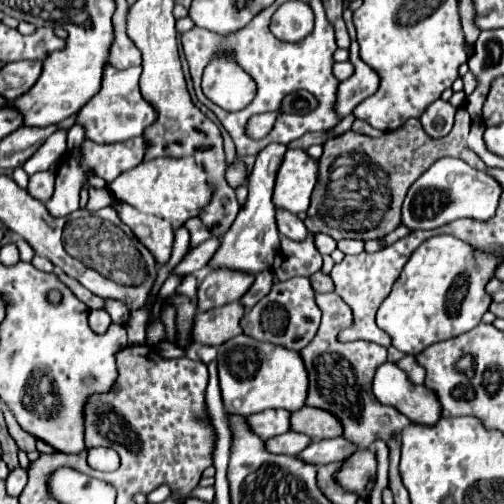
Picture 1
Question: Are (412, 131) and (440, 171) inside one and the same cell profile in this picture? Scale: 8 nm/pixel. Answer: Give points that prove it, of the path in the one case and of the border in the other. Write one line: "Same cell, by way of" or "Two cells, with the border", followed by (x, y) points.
Two cells, with the border (403, 224), (401, 210), (403, 209), (403, 202), (407, 192), (436, 161), (444, 157), (458, 158), (466, 161), (474, 169), (487, 170)

